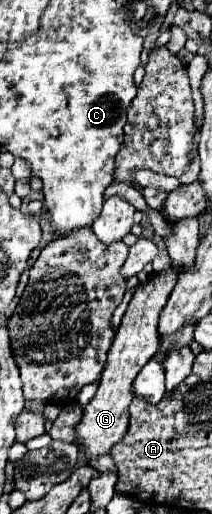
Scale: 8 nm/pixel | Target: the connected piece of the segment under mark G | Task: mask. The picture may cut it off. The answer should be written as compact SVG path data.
M170 266L162 270L160 274L154 274L148 282L140 284L128 304L128 310L122 318L122 324L114 336L114 342L110 346L108 362L102 372L102 382L96 392L96 396L84 406L84 416L80 424L76 426L78 430L78 446L86 452L86 458L90 460L92 456L100 456L110 452L110 448L122 440L122 436L128 430L128 418L130 418L130 402L134 400L132 394L132 384L134 378L138 376L138 370L152 360L158 352L158 316L170 296L170 290L174 288L178 280L178 268Z

